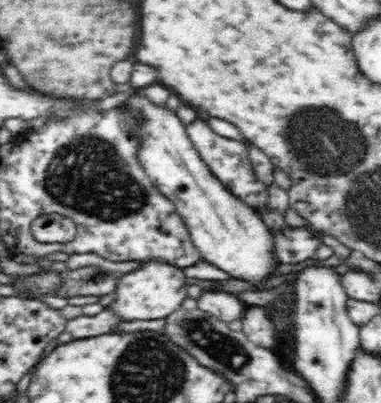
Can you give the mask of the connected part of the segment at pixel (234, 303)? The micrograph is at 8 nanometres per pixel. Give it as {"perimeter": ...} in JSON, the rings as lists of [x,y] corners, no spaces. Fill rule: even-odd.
{"perimeter":[[[204,291],[197,304],[202,311],[228,324],[236,319],[242,320],[248,308],[236,295],[222,291]]]}

